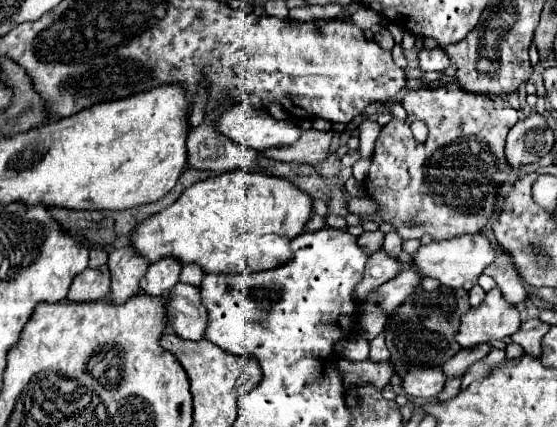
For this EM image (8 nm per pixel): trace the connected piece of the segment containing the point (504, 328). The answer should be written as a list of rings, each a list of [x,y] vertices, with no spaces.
[[[493,287],[479,307],[473,307],[465,313],[461,331],[457,333],[457,343],[461,343],[461,347],[473,347],[503,341],[517,333],[519,327],[519,309],[501,295],[499,287]]]

